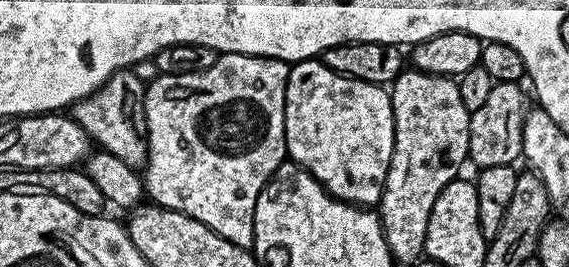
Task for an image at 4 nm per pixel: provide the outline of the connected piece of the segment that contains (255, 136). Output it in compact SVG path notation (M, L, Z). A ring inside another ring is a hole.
M244 53L219 54L216 65L204 69L200 73L180 73L179 75L158 74L151 83L146 84L146 100L144 113L146 114L146 162L144 164L144 191L151 204L167 207L176 213L184 213L200 225L208 225L220 237L232 241L232 245L240 245L247 249L254 245L254 210L260 193L281 163L287 162L286 154L286 90L291 64L259 55L245 55Z

